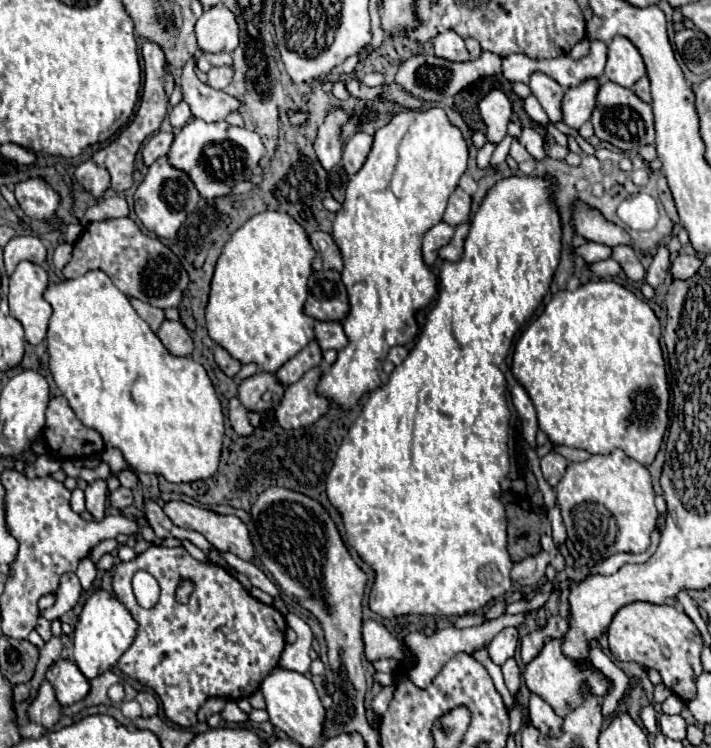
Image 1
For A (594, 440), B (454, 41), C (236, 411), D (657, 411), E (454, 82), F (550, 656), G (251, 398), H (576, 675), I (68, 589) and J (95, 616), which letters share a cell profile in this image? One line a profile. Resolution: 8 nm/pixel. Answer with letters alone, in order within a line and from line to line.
A D
B
C
E
F H
G
I
J

